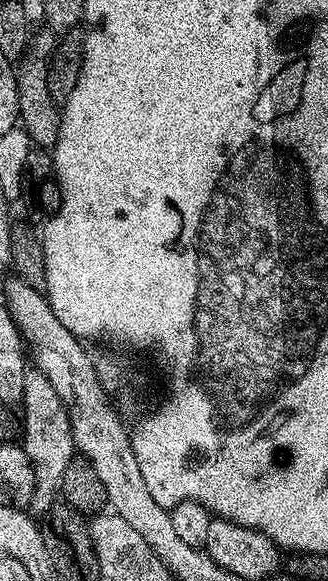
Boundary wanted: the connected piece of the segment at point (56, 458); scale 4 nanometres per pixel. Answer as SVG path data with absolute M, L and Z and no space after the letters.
M29 366L25 369L20 403L25 404L23 447L33 462L33 473L35 474L35 490L33 491L31 508L34 513L44 514L53 507L63 474L67 470L69 461L75 455L69 412L63 406L63 400L59 398L59 394L55 394L51 382L47 382L47 378L36 366Z

